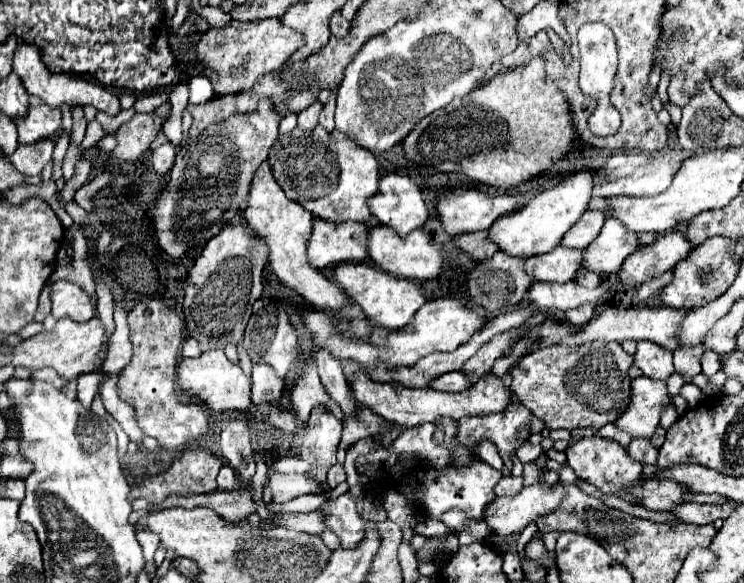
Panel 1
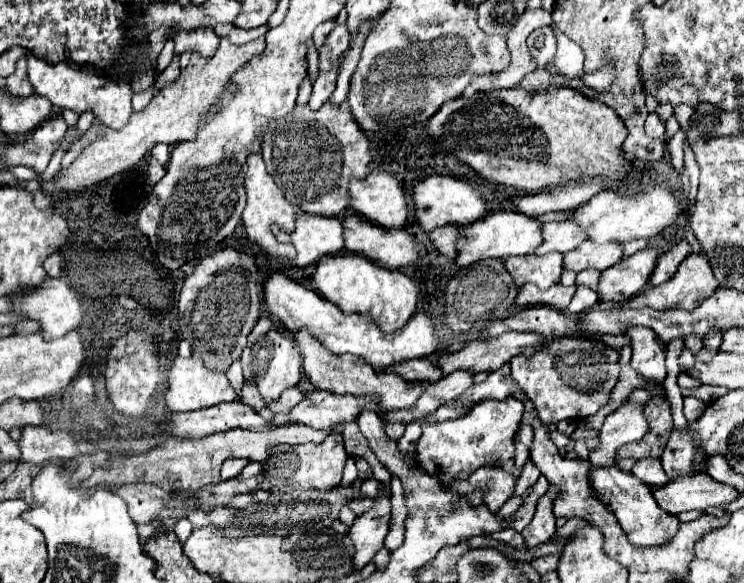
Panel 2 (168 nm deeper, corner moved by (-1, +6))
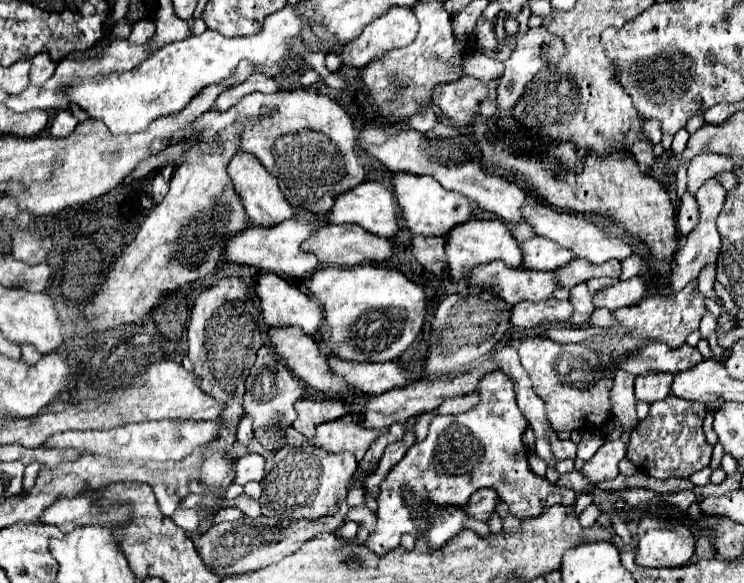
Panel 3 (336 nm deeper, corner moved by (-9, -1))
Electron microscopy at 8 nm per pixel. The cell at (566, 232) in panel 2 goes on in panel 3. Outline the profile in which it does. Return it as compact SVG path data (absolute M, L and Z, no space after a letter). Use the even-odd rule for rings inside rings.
M534 237L524 241L522 251L524 251L524 267L536 271L556 271L576 259L576 255L570 249L556 245L556 241L548 237L546 239Z

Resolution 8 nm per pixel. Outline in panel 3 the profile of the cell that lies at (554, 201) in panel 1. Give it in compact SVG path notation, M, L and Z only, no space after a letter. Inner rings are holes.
M470 219L464 225L456 225L452 233L448 233L448 245L446 245L446 255L450 263L450 275L458 279L458 283L466 283L466 277L472 273L476 265L492 263L492 261L504 261L508 267L520 267L524 253L520 249L518 239L512 235L506 223L498 219Z

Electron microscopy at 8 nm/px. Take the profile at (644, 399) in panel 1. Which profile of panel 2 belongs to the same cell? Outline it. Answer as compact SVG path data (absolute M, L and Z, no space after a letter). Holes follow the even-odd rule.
M624 404L618 412L610 414L604 420L604 426L598 432L600 444L590 450L590 464L594 468L612 466L616 458L616 450L620 450L628 442L636 442L642 434L648 432L648 422L644 418L644 406Z

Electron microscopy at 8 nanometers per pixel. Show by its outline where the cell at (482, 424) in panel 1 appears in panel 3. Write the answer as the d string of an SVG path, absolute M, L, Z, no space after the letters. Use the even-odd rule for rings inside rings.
M502 371L488 373L480 379L476 389L480 393L480 403L464 415L436 415L428 427L428 437L416 441L404 459L388 473L380 485L378 493L378 521L376 529L368 535L364 545L384 555L398 547L400 535L410 533L416 537L412 513L416 507L402 497L408 487L414 491L418 503L434 505L466 505L470 495L482 487L492 487L500 493L500 499L508 503L510 513L516 517L538 517L548 507L562 503L572 507L576 493L568 487L550 485L546 479L534 475L528 467L526 449L522 445L522 433L528 423L514 399L512 381ZM488 379L506 379L506 381L488 381ZM492 463L490 471L484 471L490 479L484 479L484 485L478 483L478 465Z

